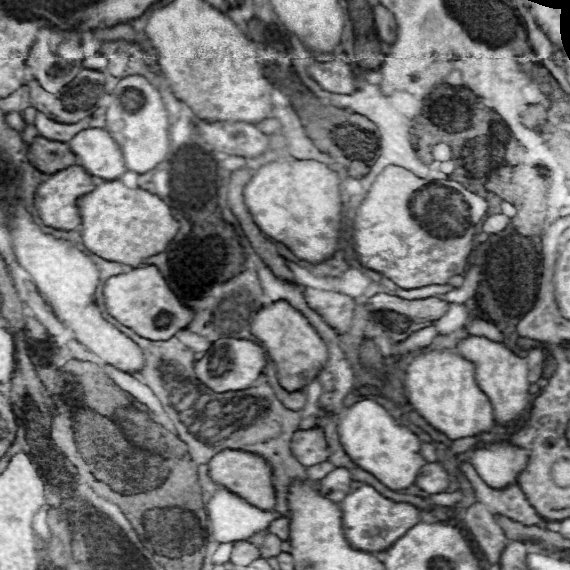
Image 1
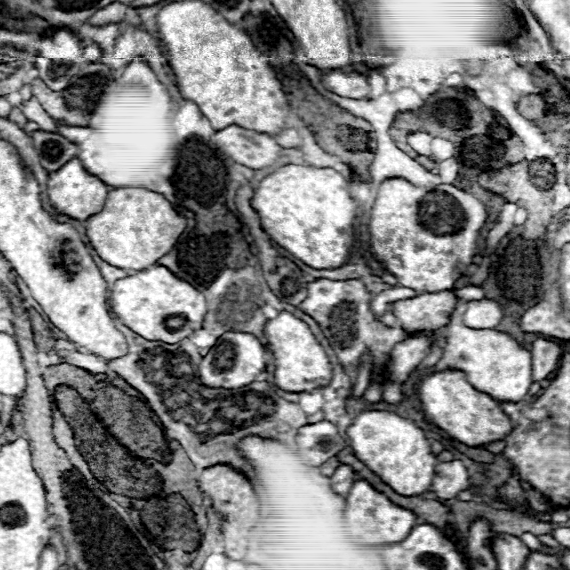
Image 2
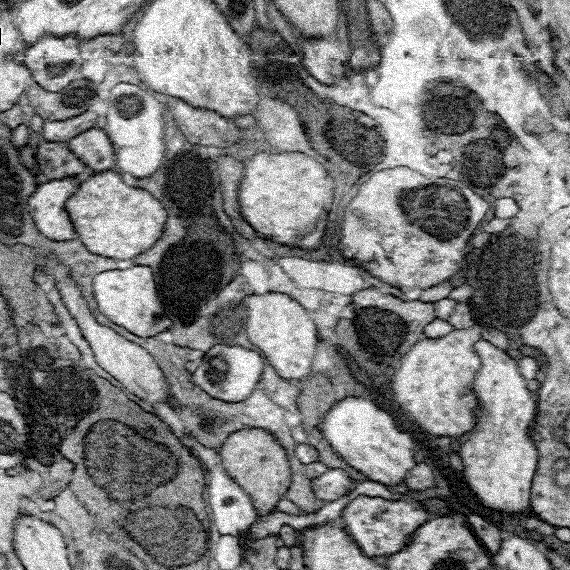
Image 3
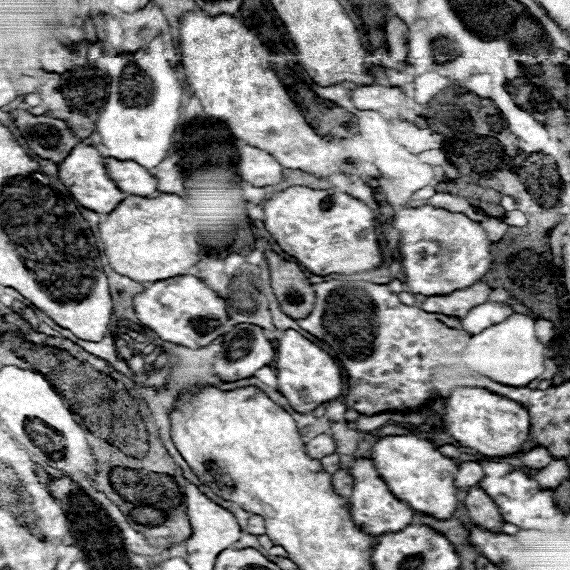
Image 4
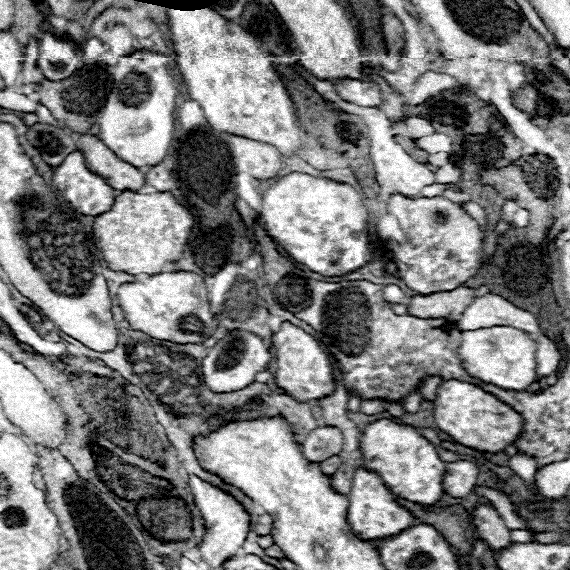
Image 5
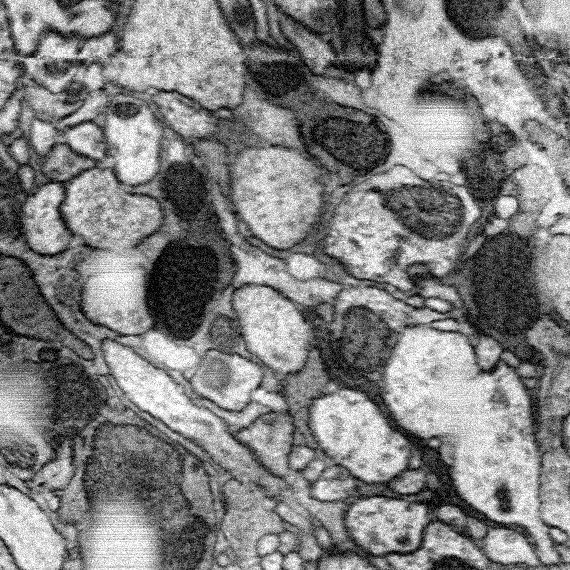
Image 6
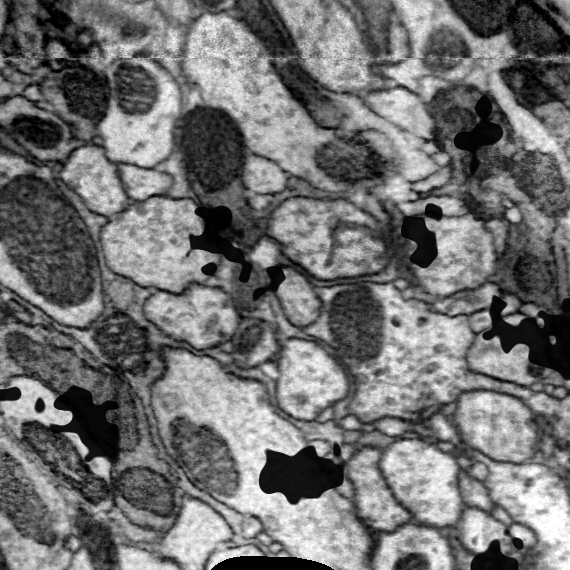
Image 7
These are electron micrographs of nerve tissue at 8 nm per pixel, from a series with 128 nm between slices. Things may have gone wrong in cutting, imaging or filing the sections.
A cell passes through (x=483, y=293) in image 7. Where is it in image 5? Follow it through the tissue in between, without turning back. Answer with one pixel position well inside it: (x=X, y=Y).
(x=450, y=306)

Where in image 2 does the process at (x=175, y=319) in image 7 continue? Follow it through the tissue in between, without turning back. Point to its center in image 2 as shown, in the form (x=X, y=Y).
(x=145, y=302)

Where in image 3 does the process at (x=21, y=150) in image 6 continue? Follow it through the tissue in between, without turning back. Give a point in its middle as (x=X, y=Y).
(x=20, y=135)

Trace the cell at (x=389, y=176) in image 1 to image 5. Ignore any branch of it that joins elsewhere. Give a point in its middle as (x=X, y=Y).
(x=443, y=249)

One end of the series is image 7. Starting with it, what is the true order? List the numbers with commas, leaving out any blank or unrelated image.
7, 4, 5, 2, 1, 3, 6

